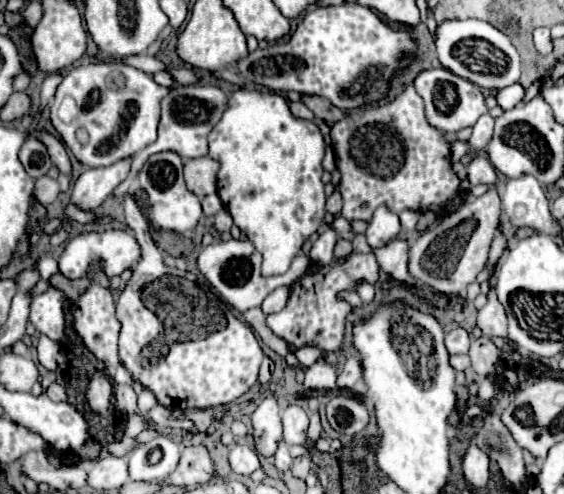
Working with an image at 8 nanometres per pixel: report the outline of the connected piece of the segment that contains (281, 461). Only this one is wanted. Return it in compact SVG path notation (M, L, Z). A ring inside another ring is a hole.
M281 443L279 449L277 449L277 453L275 453L275 467L285 473L285 471L291 469L291 463L293 463L293 459L289 455L289 449L285 447L285 443Z

